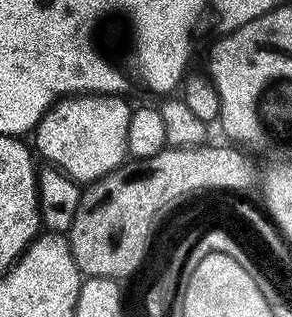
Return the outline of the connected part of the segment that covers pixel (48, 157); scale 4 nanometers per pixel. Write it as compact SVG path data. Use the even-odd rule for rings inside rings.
M80 93L58 98L32 130L32 145L37 156L41 160L43 157L47 166L59 169L79 183L98 181L121 169L128 157L126 140L132 112L132 105L126 99L108 93Z

